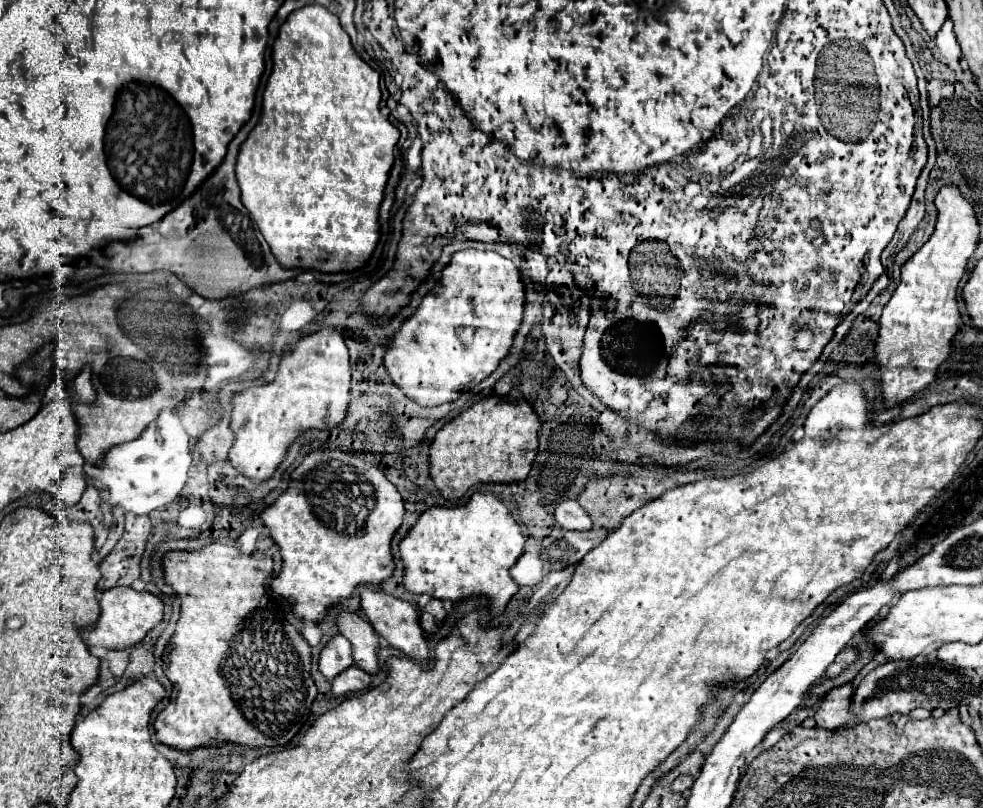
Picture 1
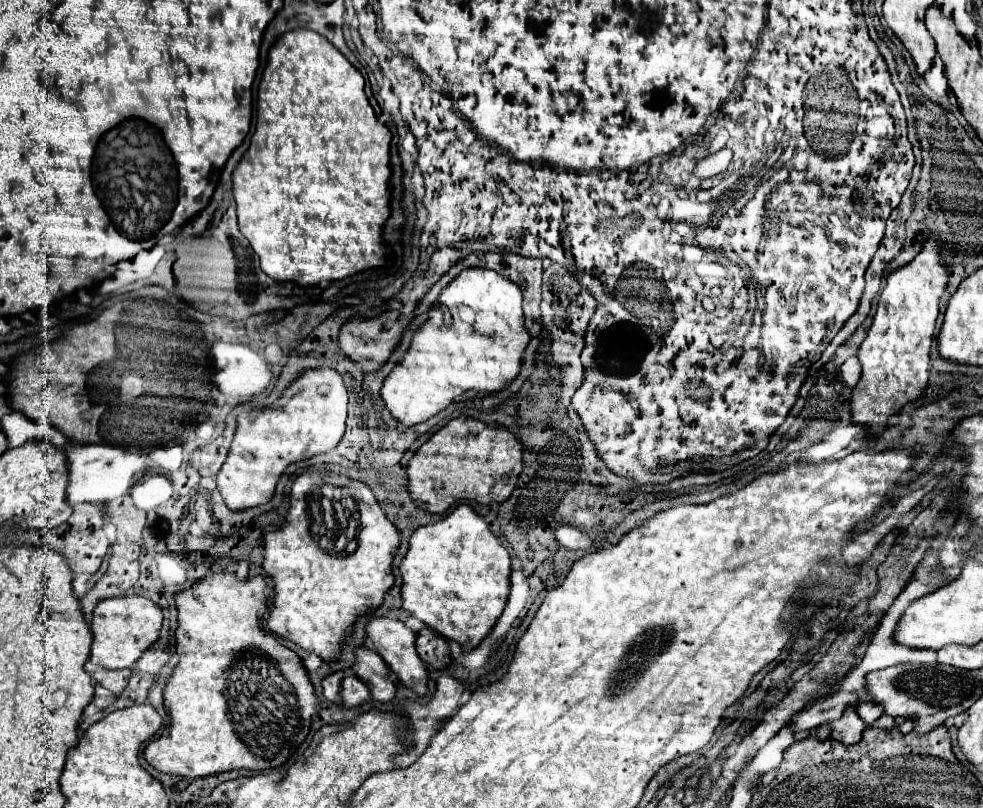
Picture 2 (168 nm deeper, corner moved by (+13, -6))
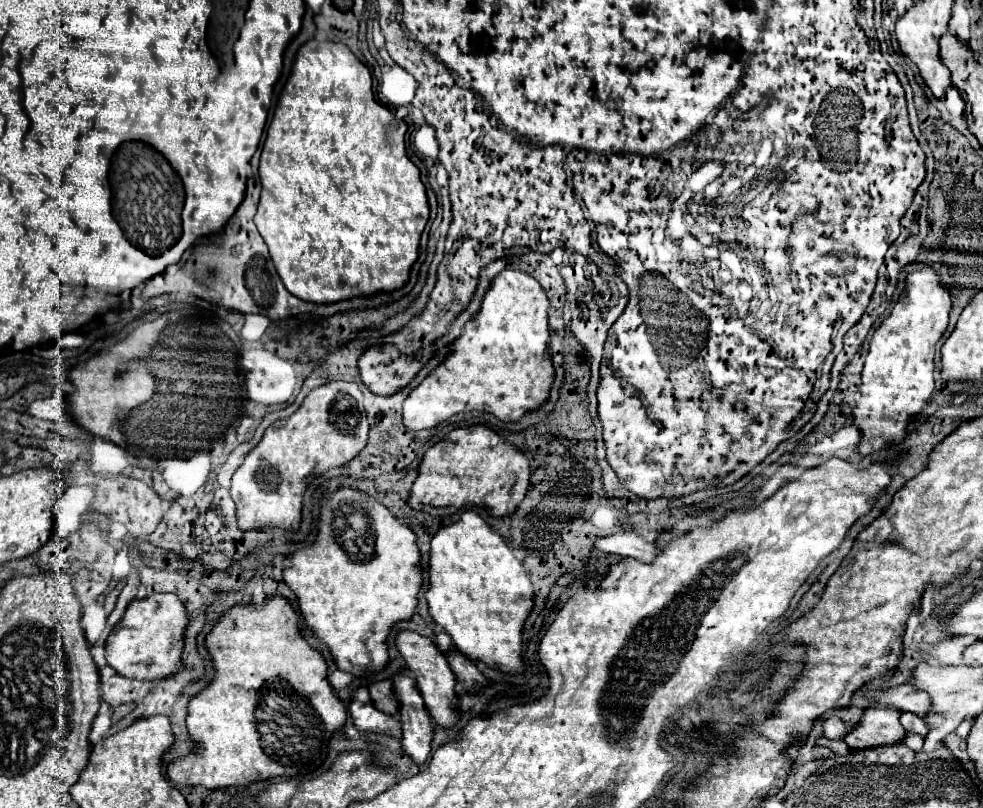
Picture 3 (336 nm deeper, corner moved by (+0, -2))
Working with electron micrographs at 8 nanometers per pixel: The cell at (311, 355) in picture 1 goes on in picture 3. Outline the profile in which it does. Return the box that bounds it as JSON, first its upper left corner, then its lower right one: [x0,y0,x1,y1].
[230,381,370,531]

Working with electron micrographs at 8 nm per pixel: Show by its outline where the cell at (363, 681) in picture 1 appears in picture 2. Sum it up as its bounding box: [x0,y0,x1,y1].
[339,675,369,707]

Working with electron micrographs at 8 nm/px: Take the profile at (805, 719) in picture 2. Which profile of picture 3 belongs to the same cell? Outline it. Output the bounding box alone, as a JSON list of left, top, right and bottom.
[872,683,932,717]

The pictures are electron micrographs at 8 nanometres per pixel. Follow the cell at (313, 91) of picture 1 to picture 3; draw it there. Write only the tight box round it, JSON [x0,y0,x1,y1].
[254,39,430,303]

